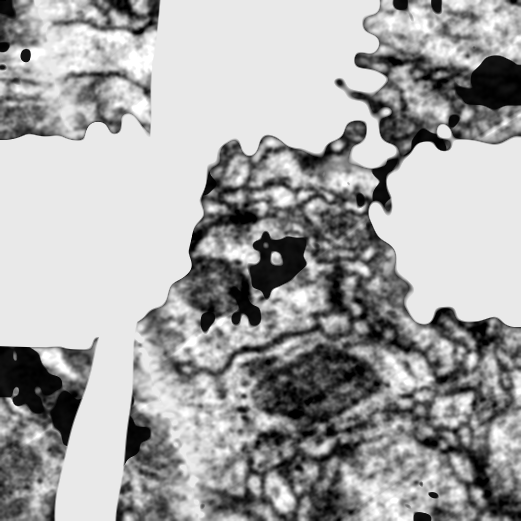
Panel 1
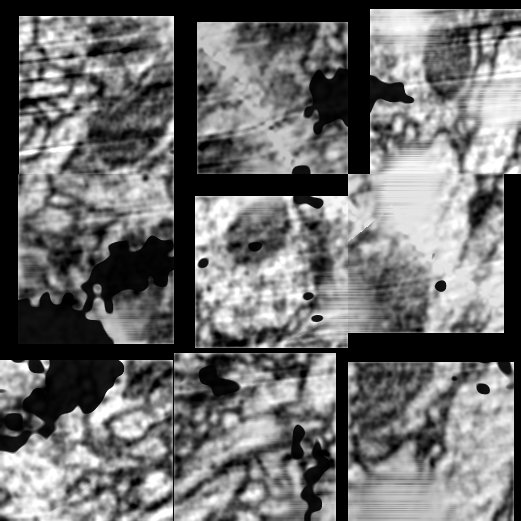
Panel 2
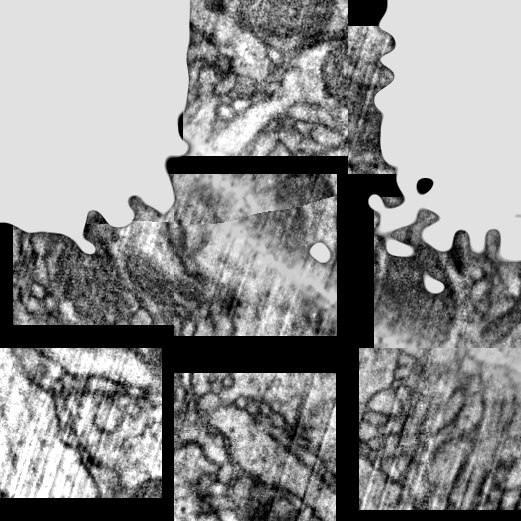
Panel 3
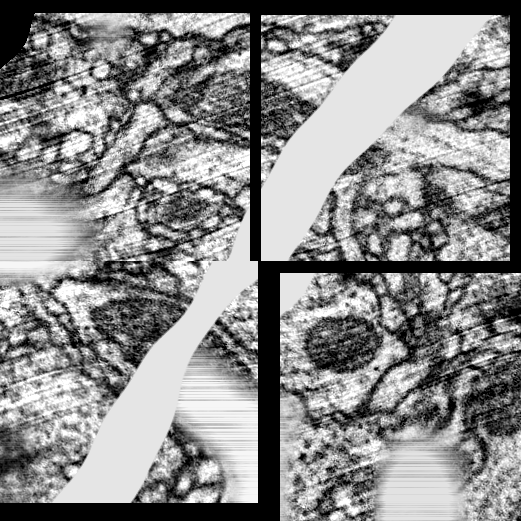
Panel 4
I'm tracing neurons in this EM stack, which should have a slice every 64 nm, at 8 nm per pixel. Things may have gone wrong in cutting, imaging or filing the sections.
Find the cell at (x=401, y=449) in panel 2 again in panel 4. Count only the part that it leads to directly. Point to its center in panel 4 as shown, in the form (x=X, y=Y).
(x=178, y=53)

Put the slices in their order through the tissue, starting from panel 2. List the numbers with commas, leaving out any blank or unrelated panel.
2, 1, 4, 3

